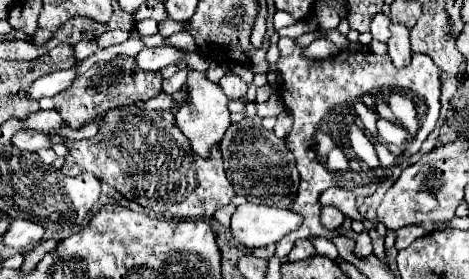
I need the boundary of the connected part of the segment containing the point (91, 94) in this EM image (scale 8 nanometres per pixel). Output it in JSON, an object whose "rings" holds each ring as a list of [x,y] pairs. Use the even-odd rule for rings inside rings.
{"rings":[[[118,56],[108,62],[98,62],[96,66],[106,68],[104,74],[82,74],[74,80],[74,84],[68,90],[62,90],[52,100],[56,104],[56,110],[64,118],[64,122],[72,128],[80,128],[98,114],[122,106],[122,104],[136,104],[146,102],[162,92],[162,74],[160,72],[146,72],[140,70],[136,64],[136,58],[132,56]]]}

